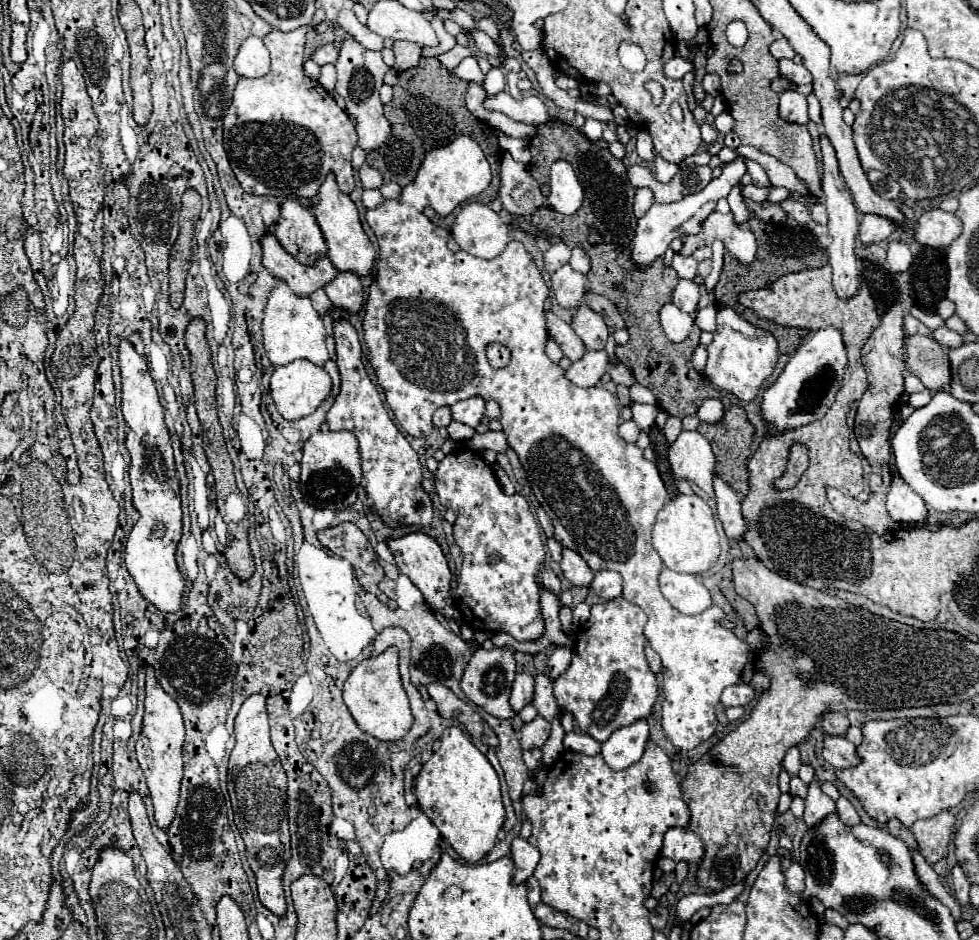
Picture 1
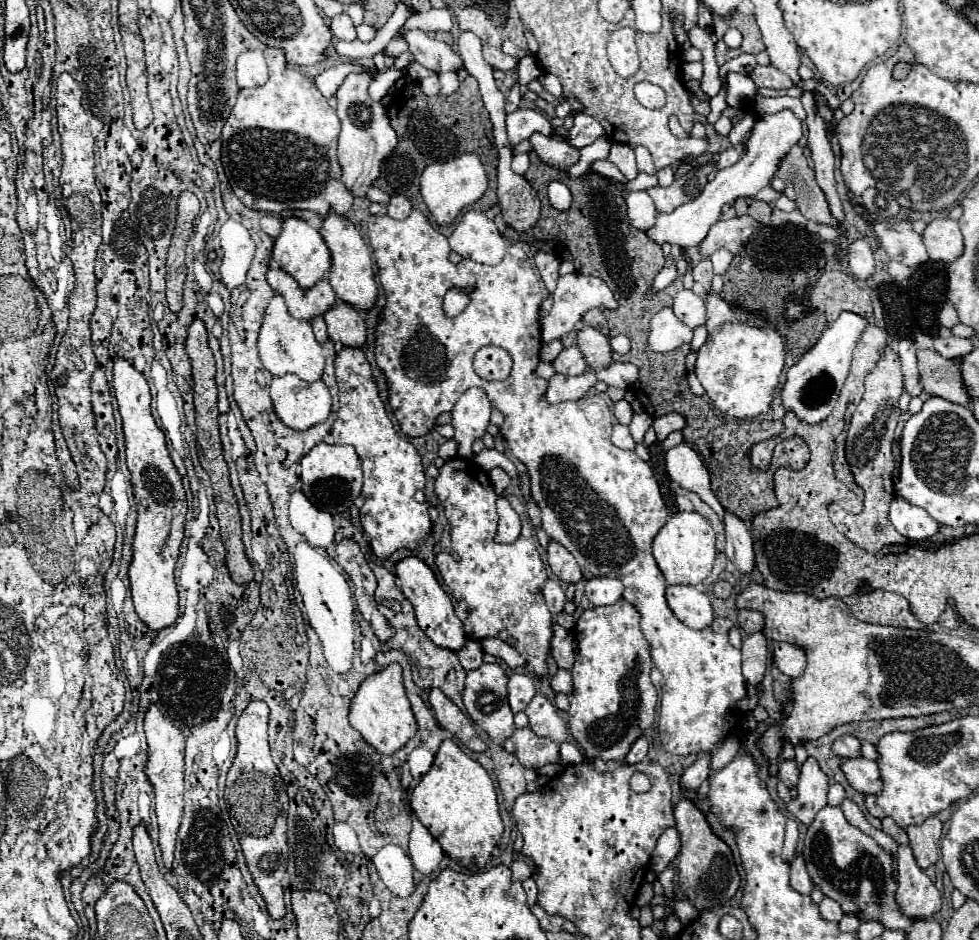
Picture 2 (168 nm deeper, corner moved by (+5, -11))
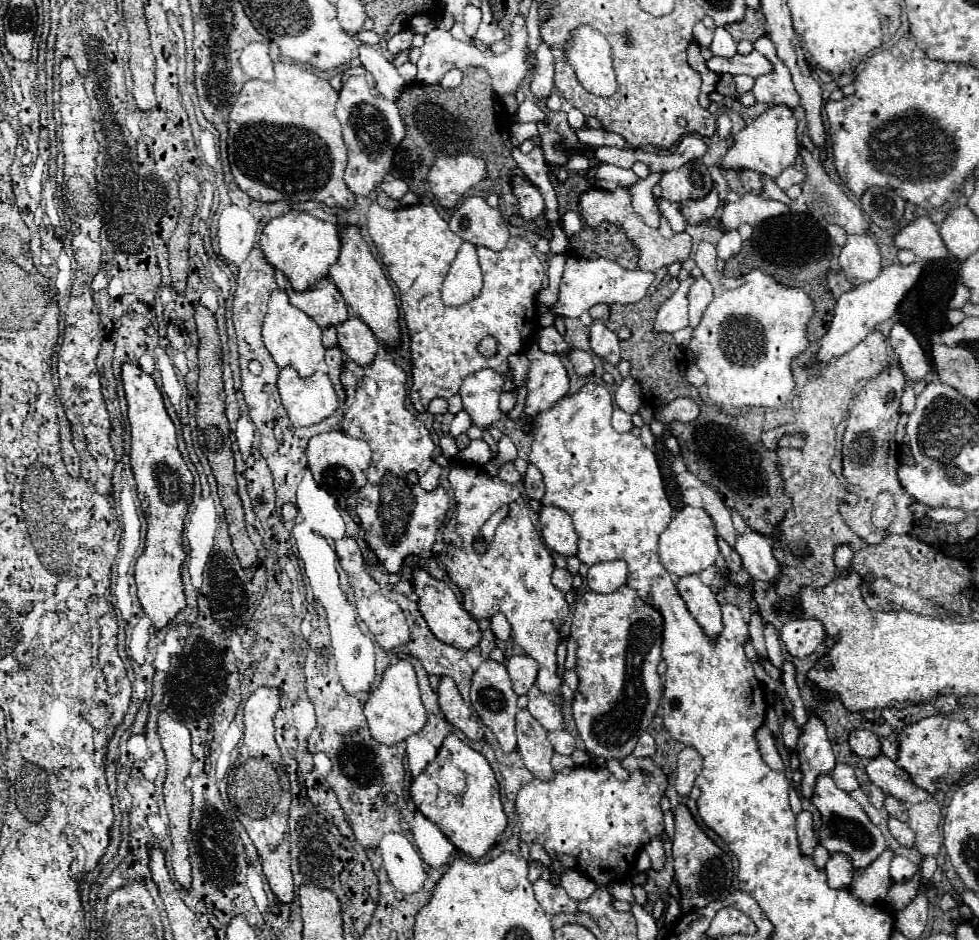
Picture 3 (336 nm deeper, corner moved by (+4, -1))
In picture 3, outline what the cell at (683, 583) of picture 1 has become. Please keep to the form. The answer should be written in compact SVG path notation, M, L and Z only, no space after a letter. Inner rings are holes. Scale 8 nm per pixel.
M697 575L681 577L677 589L683 601L687 603L689 613L703 629L703 633L709 639L715 639L723 629L723 621L721 621L721 605L717 603L713 591Z

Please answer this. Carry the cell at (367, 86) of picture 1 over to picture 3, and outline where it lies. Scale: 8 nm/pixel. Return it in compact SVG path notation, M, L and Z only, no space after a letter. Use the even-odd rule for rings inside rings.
M349 77L339 93L335 115L343 127L343 141L349 153L345 183L355 195L369 195L391 171L393 155L405 137L405 125L393 101L375 97L363 77Z

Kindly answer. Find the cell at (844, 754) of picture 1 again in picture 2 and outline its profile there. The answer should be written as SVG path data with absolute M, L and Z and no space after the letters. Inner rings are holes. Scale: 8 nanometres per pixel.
M854 757L854 759L842 759L840 769L850 783L852 789L860 793L878 793L882 787L880 775L878 775L878 765L874 761L868 761L864 757Z

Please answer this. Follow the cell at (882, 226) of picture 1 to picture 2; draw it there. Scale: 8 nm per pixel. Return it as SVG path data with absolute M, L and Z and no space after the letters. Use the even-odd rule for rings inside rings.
M856 239L848 247L848 267L858 279L868 279L874 273L874 253L868 239Z

